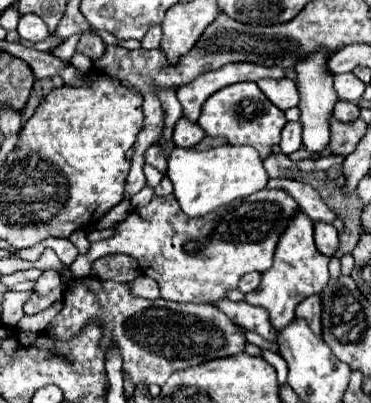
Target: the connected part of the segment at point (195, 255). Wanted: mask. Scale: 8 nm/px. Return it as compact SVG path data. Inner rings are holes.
M261 190L245 200L235 200L229 206L221 206L203 218L189 218L181 212L174 195L154 195L147 206L133 210L133 216L119 222L109 240L93 242L87 254L79 254L67 238L47 238L31 252L21 250L19 256L37 260L37 254L41 254L45 248L53 248L63 262L63 284L69 284L73 276L89 276L91 264L97 258L117 252L129 254L139 262L141 272L159 284L161 298L175 302L215 304L227 298L227 292L235 290L245 274L265 272L271 266L275 246L295 210L297 202L285 190Z

